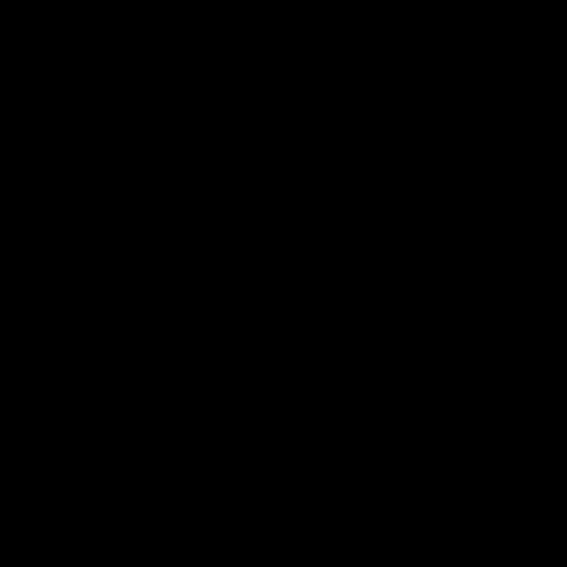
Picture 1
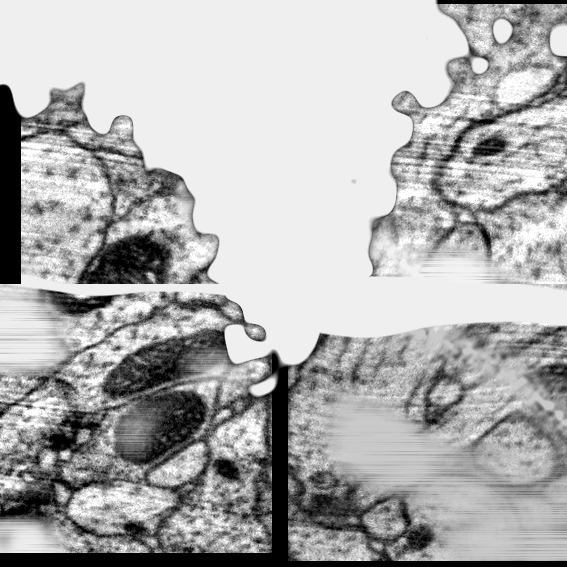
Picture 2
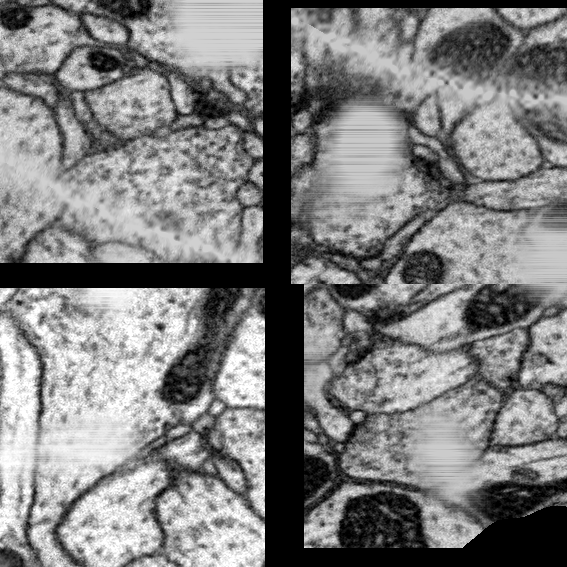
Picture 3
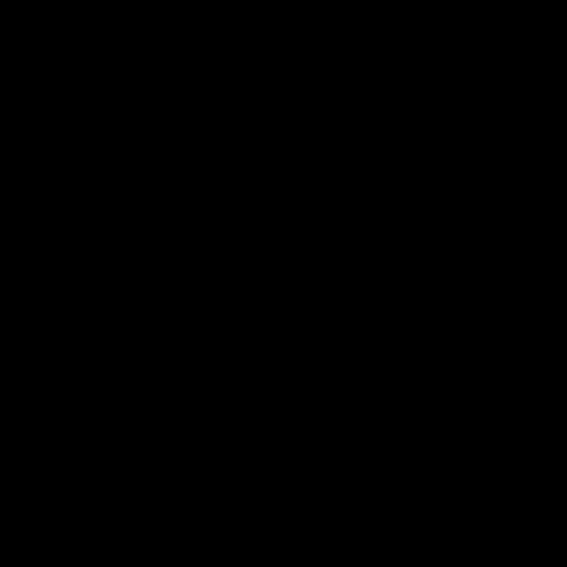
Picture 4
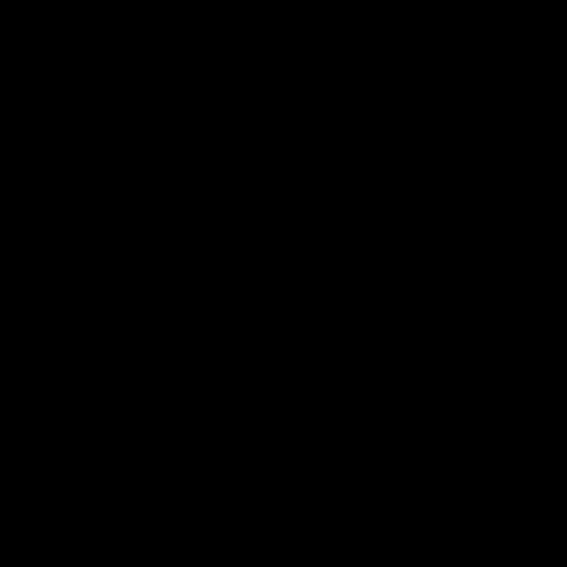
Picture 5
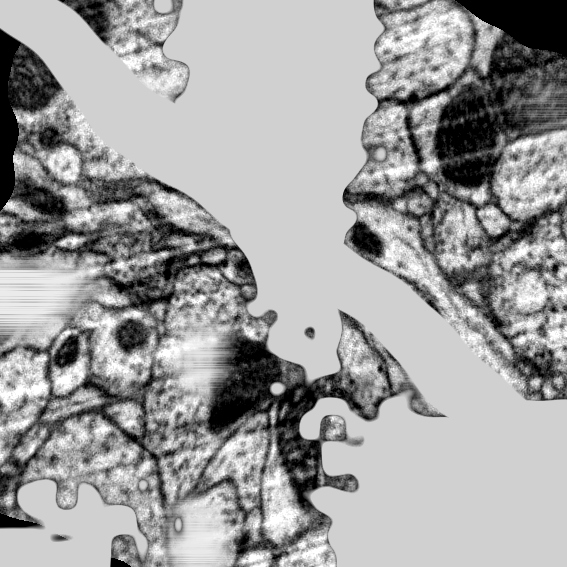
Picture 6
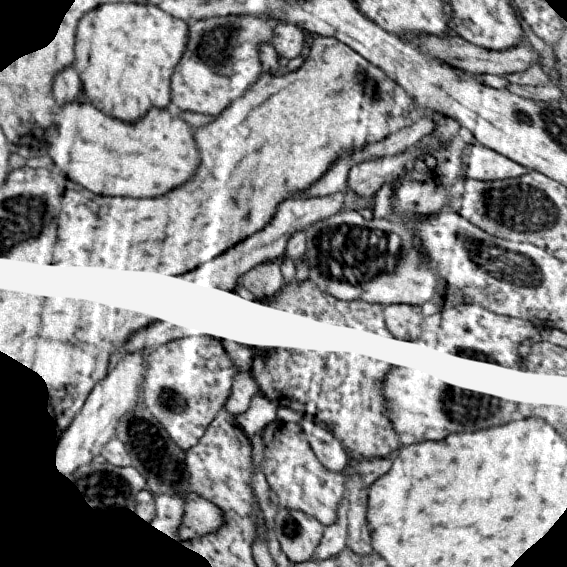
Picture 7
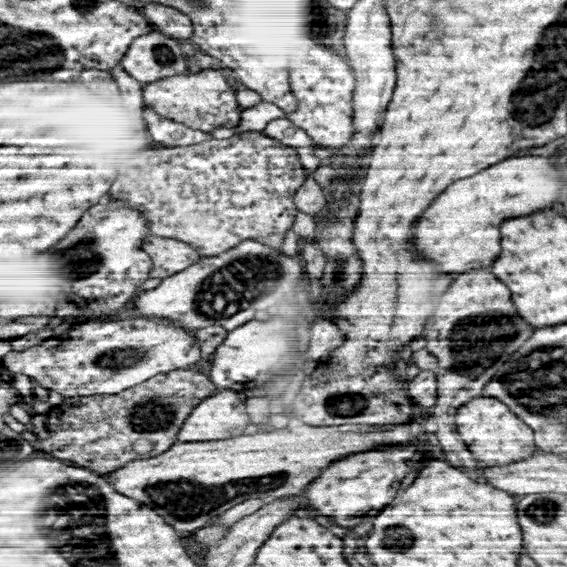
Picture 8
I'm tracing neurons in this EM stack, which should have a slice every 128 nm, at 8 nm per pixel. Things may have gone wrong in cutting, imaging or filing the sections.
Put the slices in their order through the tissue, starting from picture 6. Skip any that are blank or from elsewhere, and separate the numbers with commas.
6, 3, 8, 7, 2

